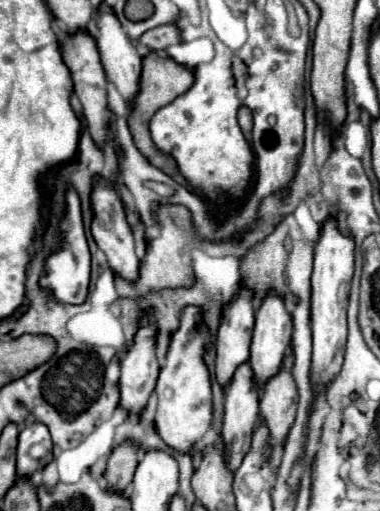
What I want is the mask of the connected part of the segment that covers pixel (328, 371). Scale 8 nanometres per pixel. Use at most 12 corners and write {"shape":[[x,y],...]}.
{"shape":[[329,218],[311,278],[313,384],[343,364],[353,236]]}

